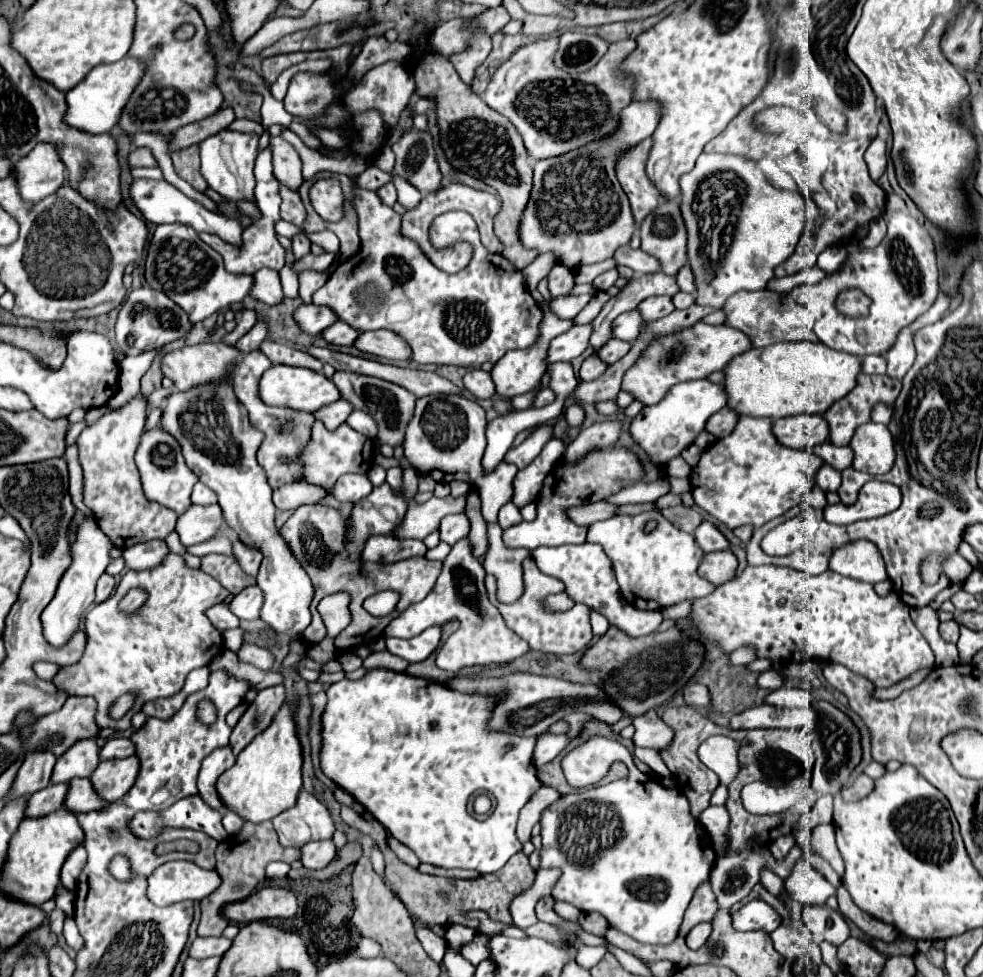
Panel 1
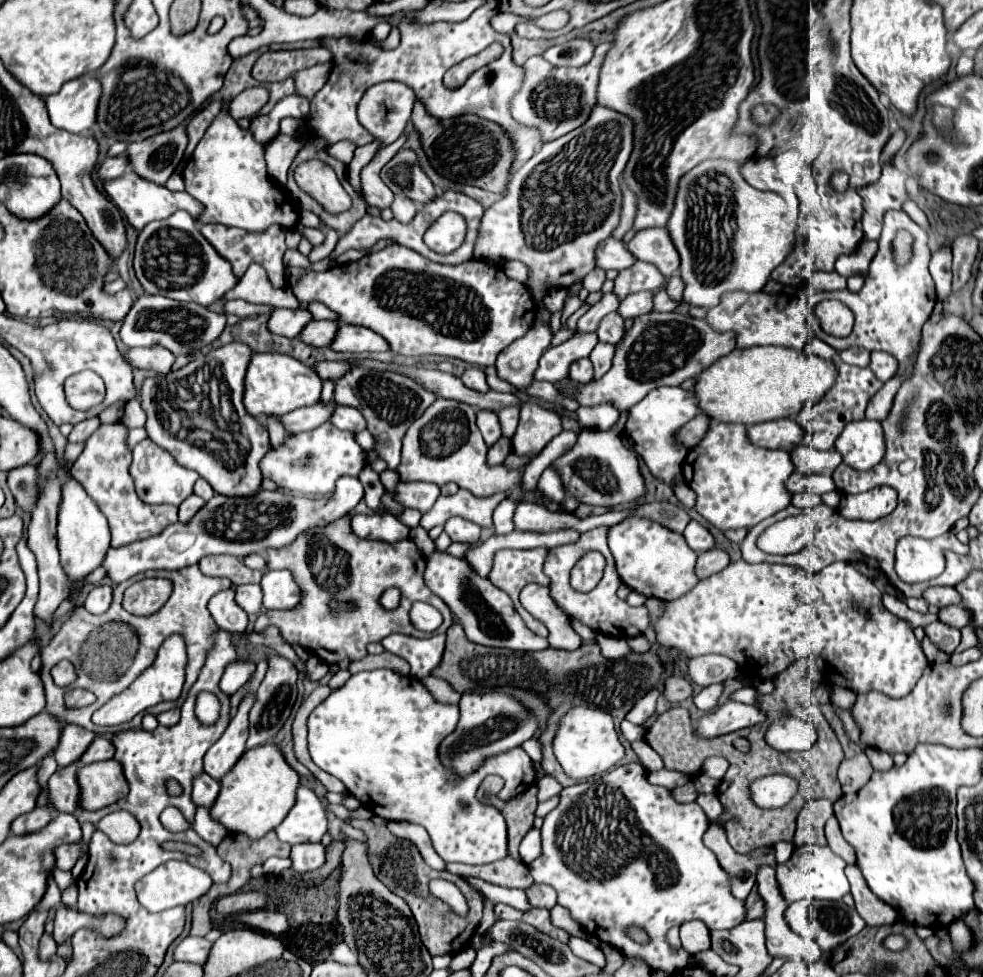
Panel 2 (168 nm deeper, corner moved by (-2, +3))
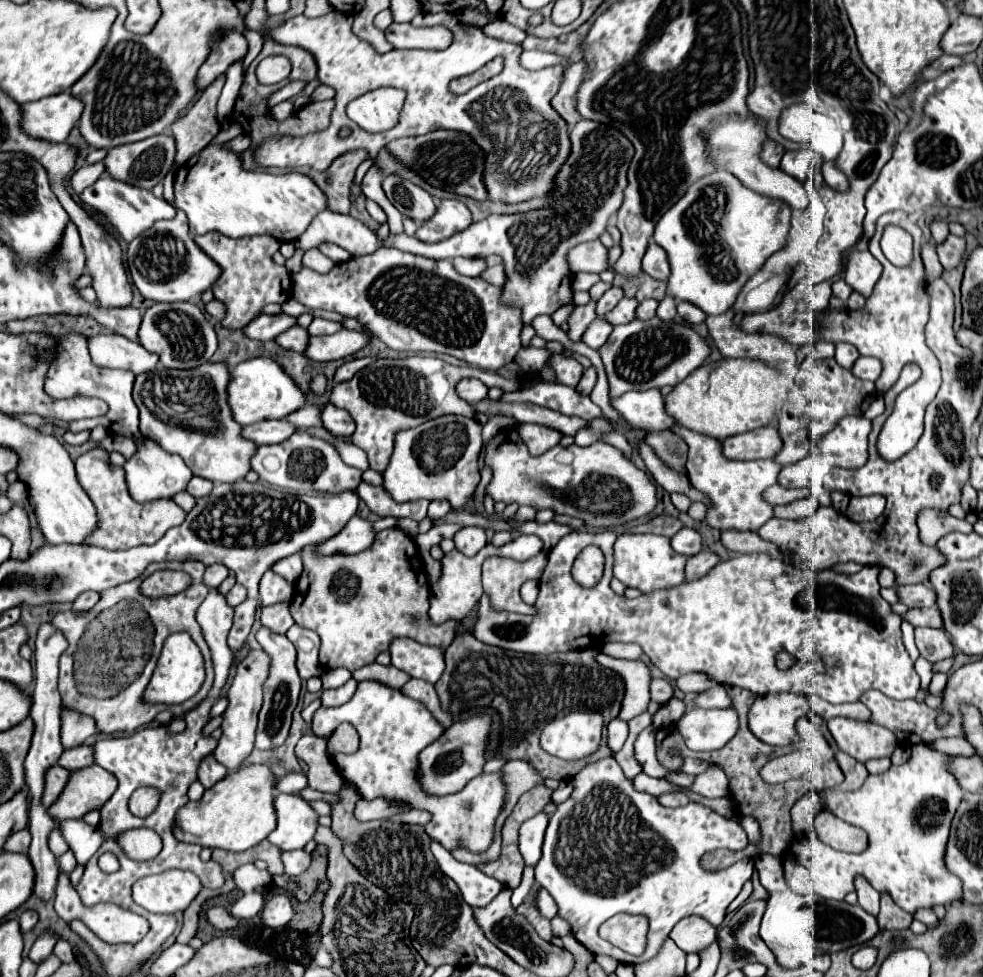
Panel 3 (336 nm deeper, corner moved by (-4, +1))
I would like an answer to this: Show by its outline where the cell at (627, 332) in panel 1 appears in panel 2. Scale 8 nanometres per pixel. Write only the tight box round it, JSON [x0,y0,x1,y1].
[596,313,624,343]

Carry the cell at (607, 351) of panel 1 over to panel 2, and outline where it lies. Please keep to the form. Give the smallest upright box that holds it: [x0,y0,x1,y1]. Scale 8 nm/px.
[590,343,614,379]

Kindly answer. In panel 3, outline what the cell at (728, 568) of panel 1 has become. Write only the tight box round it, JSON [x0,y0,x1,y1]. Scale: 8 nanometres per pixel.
[686,551,720,581]

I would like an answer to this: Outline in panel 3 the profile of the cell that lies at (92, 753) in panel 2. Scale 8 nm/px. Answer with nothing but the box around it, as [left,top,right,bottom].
[58,743,94,771]

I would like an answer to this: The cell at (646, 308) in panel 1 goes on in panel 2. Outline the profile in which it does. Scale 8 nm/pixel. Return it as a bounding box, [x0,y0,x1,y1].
[616,291,652,319]

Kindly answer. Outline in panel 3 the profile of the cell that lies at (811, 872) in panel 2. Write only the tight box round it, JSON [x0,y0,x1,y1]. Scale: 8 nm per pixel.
[788,743,962,915]

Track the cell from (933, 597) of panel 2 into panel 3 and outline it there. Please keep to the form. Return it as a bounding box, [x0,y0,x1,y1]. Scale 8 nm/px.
[898,585,936,607]

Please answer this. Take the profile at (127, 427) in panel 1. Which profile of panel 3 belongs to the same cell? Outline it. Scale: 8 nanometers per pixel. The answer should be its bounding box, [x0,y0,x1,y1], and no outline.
[76,447,186,549]

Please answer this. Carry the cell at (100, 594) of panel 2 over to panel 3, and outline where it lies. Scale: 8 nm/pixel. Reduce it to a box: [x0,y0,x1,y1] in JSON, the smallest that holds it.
[72,591,100,611]

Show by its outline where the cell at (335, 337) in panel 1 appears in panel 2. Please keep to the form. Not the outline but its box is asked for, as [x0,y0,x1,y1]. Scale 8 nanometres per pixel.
[300,321,338,347]

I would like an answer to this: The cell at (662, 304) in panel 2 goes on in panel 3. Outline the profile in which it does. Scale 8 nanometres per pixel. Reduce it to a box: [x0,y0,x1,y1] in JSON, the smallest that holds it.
[638,299,658,319]

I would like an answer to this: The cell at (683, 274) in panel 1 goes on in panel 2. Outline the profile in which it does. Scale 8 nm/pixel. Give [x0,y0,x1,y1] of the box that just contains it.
[666,273,684,301]

